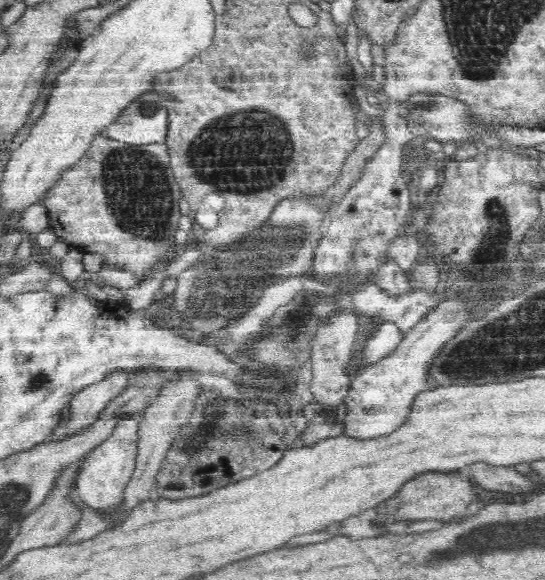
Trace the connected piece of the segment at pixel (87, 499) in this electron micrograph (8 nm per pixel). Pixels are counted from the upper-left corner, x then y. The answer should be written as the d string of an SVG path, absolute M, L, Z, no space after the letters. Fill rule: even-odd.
M140 414L123 415L112 434L85 456L75 481L75 497L83 501L85 507L105 514L110 529L115 529L129 514L129 509L123 507L125 499L123 493L136 466L140 423ZM113 469L115 469L115 477L113 477Z

